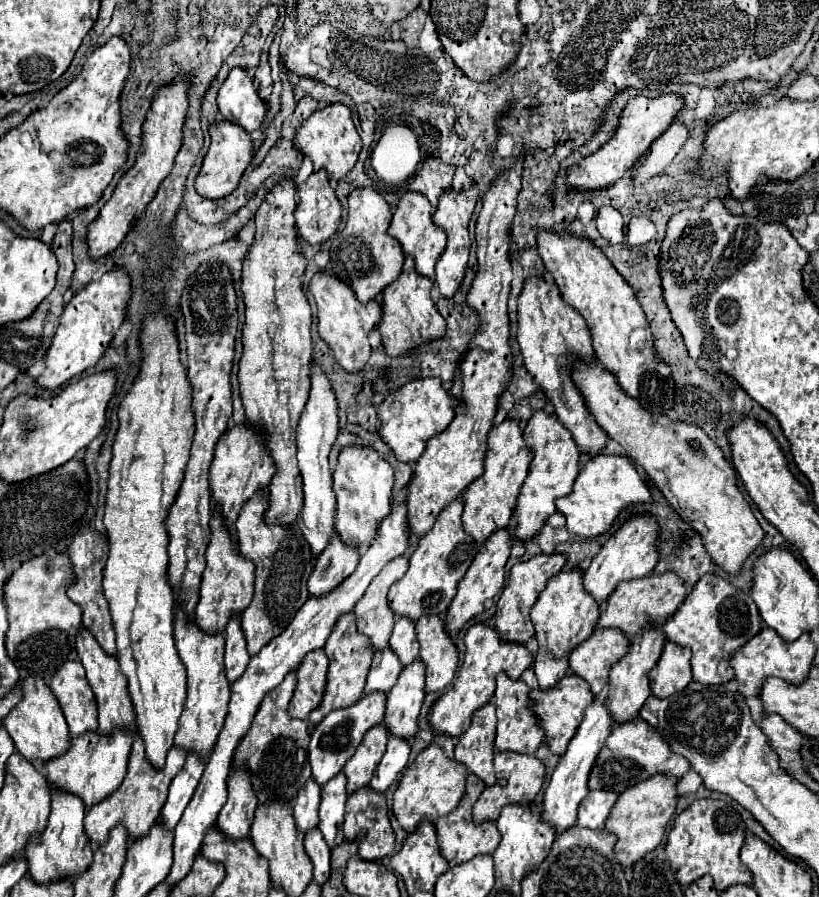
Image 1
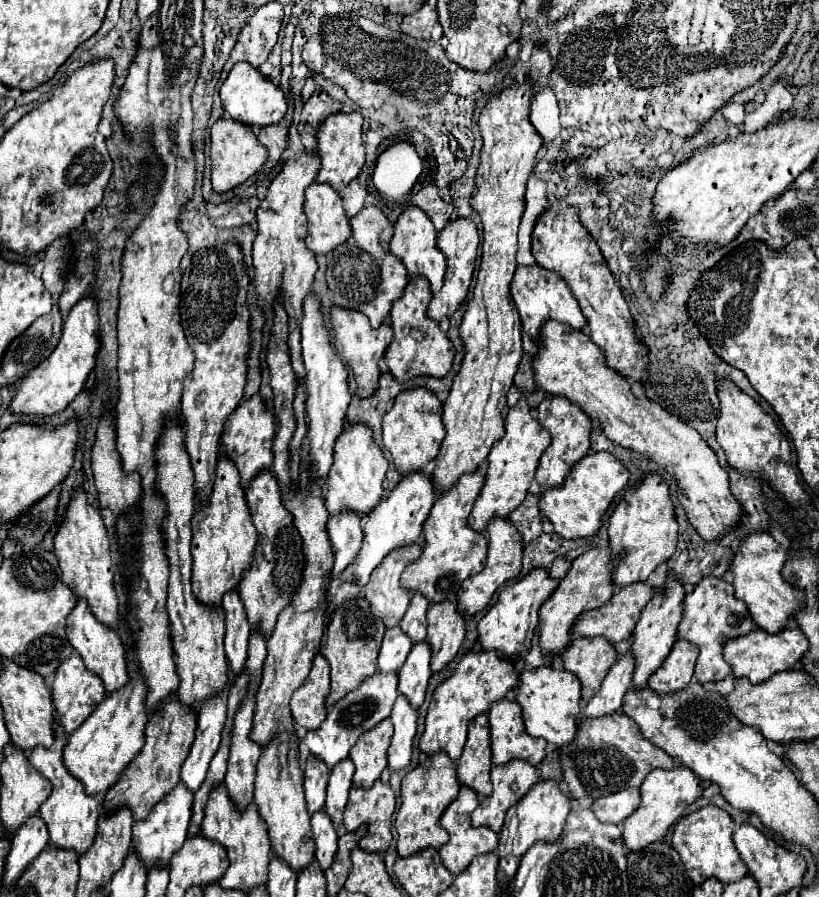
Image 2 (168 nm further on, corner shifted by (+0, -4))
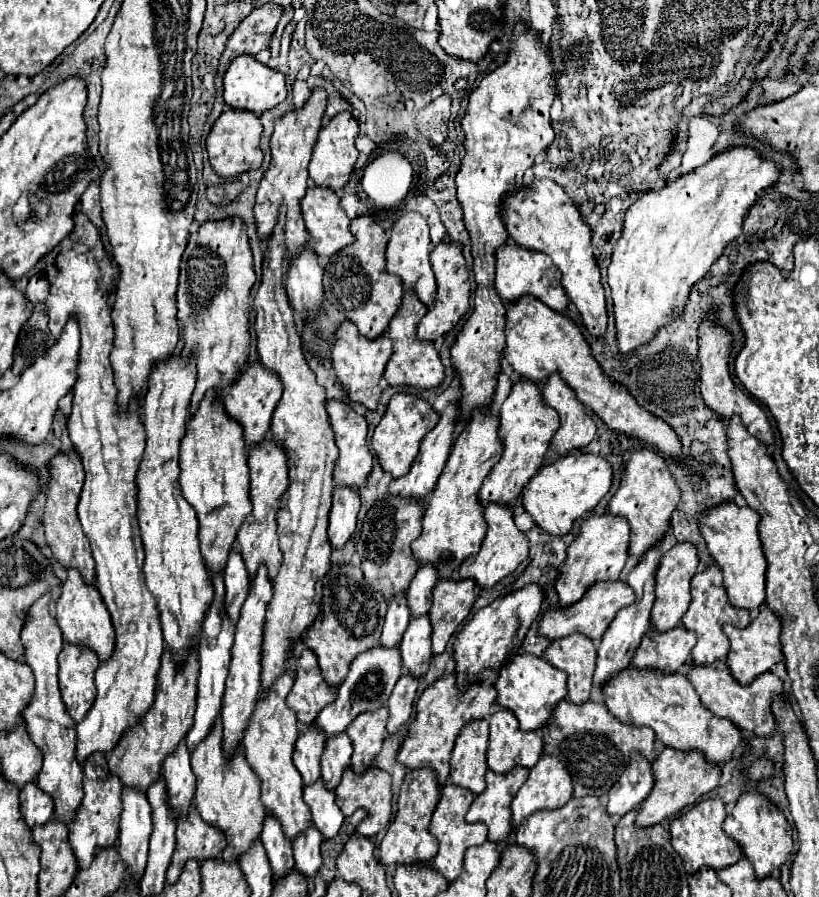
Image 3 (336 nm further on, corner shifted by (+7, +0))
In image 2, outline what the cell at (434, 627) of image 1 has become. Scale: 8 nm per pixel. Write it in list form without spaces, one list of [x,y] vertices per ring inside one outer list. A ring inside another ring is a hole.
[[[442,600],[430,606],[426,640],[432,646],[432,672],[440,672],[454,660],[462,648],[464,634],[466,624],[462,612],[458,612],[456,600]]]

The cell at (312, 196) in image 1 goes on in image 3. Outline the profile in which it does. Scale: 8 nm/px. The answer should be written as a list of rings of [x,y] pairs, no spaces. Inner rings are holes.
[[[311,186],[301,200],[301,214],[311,236],[311,246],[319,256],[331,256],[353,242],[349,218],[339,206],[337,194],[329,188]]]

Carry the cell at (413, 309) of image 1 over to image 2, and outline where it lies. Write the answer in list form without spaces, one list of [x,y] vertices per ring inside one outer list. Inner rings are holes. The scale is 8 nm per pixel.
[[[412,278],[406,286],[406,292],[402,294],[402,300],[396,300],[390,312],[394,340],[390,344],[390,350],[386,352],[386,364],[390,368],[390,374],[398,382],[408,382],[410,378],[416,378],[416,376],[444,378],[452,370],[454,346],[440,332],[438,324],[434,324],[434,320],[428,318],[430,300],[432,300],[430,284],[426,284],[426,280],[422,278]]]

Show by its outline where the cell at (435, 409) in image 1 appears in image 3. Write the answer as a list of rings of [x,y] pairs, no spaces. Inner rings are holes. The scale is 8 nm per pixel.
[[[393,394],[381,422],[377,424],[371,444],[373,450],[379,458],[379,464],[385,472],[389,472],[393,478],[399,478],[403,474],[409,472],[411,462],[415,460],[415,456],[419,454],[419,444],[423,440],[423,436],[427,436],[427,432],[431,432],[431,428],[435,428],[435,424],[439,422],[439,414],[421,398],[417,396],[409,396],[409,394]]]

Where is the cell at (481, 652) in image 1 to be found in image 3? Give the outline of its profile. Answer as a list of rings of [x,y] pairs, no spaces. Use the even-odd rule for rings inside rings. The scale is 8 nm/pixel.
[[[455,672],[449,674],[449,676],[441,676],[439,680],[435,680],[419,698],[417,702],[417,708],[415,708],[415,720],[413,724],[409,726],[409,734],[405,738],[405,742],[401,744],[401,750],[397,754],[397,760],[401,764],[405,764],[407,768],[431,768],[437,772],[437,778],[439,778],[439,784],[443,786],[447,776],[449,776],[449,758],[451,758],[451,750],[453,750],[453,744],[455,744],[455,738],[459,736],[461,732],[461,726],[473,718],[485,718],[491,710],[491,704],[495,702],[497,698],[497,692],[495,692],[495,686],[493,684],[481,684],[481,682],[473,682],[469,686],[465,686],[465,690],[461,692],[461,688],[457,686],[457,680],[455,680]]]

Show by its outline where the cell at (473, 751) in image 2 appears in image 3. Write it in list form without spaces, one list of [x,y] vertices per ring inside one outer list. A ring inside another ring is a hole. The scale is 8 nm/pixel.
[[[471,720],[461,728],[451,754],[451,780],[475,794],[485,790],[485,770],[487,770],[487,740],[489,722]]]

